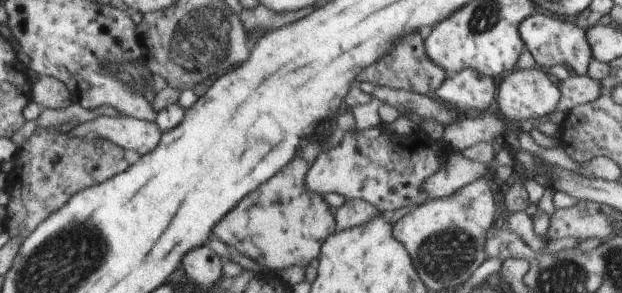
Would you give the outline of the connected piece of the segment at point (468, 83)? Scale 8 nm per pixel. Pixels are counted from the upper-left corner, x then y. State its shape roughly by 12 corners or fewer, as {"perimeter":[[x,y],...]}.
{"perimeter":[[464,69],[447,77],[433,97],[459,113],[494,101],[494,79]]}

